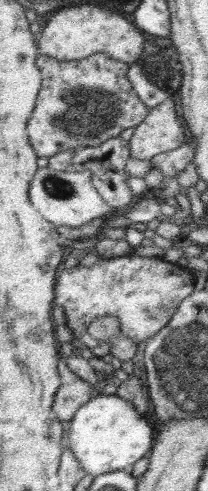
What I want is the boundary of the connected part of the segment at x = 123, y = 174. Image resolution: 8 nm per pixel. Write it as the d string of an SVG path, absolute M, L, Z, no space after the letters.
M116 136L97 146L82 146L58 152L56 155L49 157L48 166L65 172L89 171L92 185L96 192L101 195L101 199L107 205L110 205L114 212L123 212L137 200L137 197L132 194L128 185L128 179L131 176L126 172L126 161L130 158L130 144L128 144L128 140Z

